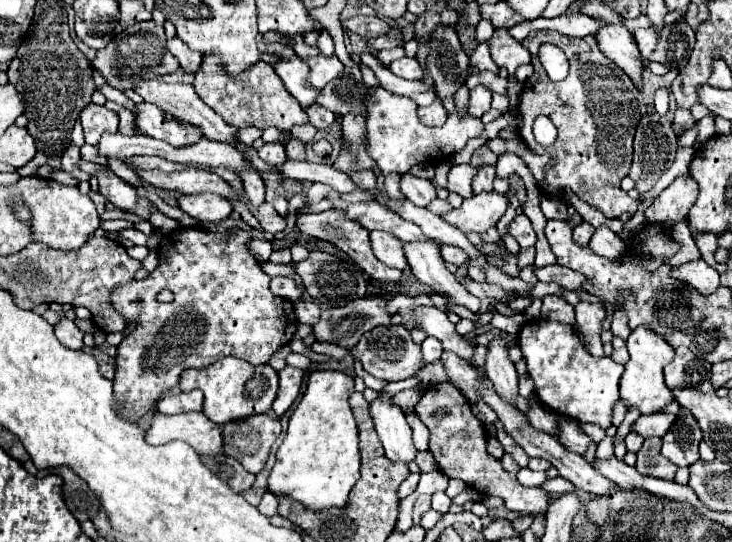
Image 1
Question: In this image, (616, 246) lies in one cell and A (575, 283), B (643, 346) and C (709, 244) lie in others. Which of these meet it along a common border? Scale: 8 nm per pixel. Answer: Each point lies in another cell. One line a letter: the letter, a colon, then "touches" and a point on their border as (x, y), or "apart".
A: apart
B: apart
C: apart

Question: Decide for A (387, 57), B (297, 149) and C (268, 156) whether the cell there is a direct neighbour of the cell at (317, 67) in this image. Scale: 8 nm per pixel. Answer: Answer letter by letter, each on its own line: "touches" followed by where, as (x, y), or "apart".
A: apart
B: apart
C: apart

